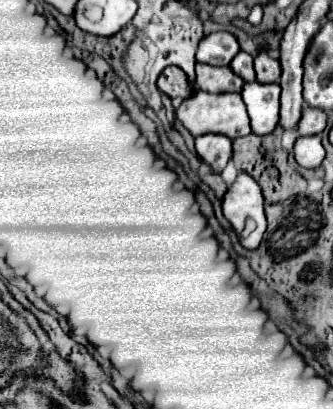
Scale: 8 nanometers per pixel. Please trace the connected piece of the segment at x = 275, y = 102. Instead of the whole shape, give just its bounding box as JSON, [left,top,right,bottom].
[242,80,280,134]

